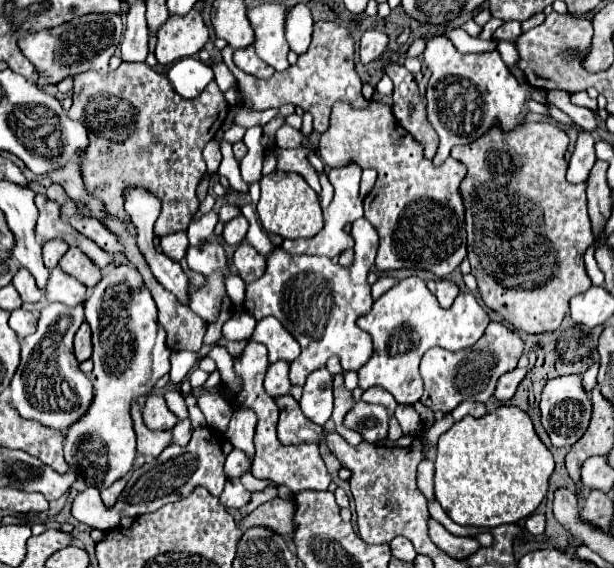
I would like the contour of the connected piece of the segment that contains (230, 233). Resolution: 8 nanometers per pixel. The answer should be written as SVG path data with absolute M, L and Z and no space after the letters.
M239 215L239 217L231 219L231 221L225 225L225 229L223 229L223 239L225 239L227 245L239 245L239 243L245 239L247 231L249 231L249 221L247 221L243 215Z

